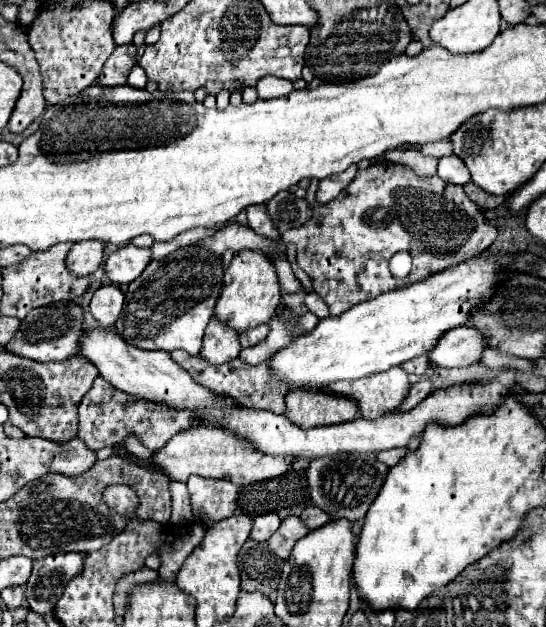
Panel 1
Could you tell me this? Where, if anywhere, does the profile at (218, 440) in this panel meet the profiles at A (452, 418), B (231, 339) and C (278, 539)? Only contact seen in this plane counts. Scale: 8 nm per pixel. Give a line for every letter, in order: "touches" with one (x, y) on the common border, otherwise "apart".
A: touches (249, 441)
B: apart
C: apart

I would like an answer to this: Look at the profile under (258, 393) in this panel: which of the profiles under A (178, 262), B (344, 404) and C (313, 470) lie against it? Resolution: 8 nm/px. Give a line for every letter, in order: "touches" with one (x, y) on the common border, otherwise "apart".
A: touches (185, 351)
B: touches (285, 402)
C: apart

